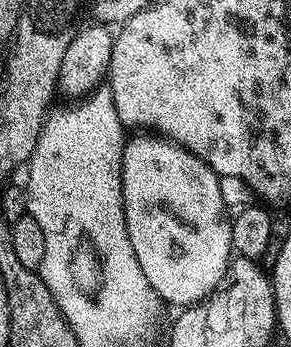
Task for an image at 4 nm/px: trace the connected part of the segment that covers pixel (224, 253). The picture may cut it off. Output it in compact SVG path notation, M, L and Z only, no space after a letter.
M160 134L125 139L120 163L120 181L124 187L124 217L134 258L146 274L153 293L168 304L187 306L205 300L224 279L224 272L233 255L232 226L229 213L222 202L220 177L200 156L183 148L171 138Z

